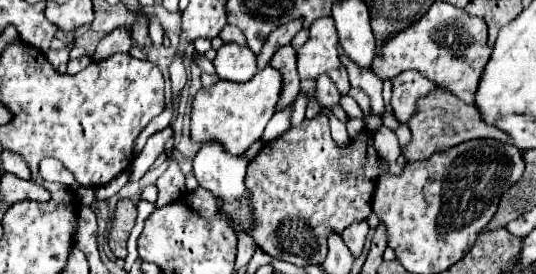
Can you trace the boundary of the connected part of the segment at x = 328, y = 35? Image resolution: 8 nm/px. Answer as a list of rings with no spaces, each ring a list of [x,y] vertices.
[[[332,17],[316,19],[310,25],[310,39],[298,49],[298,73],[302,79],[328,73],[338,91],[342,95],[348,93],[350,83],[338,55],[338,35]]]

